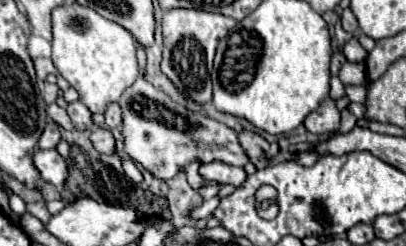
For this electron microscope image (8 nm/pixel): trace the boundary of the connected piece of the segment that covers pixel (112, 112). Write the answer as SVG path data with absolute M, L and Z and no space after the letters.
M110 103L104 111L104 117L106 117L106 125L112 129L112 127L120 127L122 125L122 111L120 111L120 105L118 103Z

